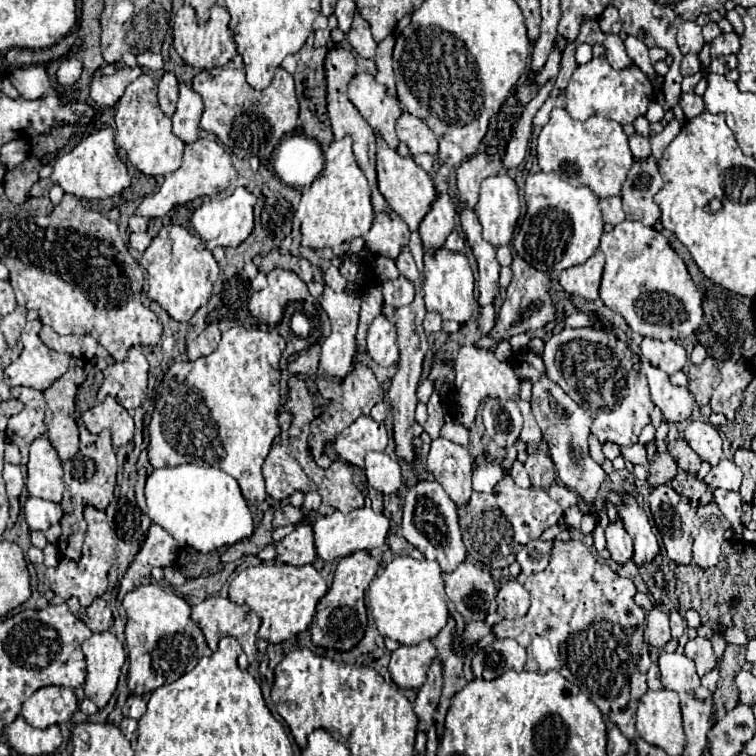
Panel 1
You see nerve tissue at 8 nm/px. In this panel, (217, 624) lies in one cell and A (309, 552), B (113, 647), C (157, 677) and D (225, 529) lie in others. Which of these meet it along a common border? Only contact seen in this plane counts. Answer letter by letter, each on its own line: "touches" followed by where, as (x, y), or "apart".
A: apart
B: apart
C: touches (196, 622)
D: apart

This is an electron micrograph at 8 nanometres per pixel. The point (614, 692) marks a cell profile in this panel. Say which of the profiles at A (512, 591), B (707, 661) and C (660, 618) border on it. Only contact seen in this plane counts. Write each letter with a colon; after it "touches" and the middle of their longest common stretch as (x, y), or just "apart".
A: touches (527, 609)
B: apart
C: touches (644, 629)

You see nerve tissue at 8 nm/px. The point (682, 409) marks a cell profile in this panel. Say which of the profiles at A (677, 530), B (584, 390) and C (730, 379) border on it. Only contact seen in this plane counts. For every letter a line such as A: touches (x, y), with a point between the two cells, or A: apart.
A: apart
B: touches (647, 383)
C: apart

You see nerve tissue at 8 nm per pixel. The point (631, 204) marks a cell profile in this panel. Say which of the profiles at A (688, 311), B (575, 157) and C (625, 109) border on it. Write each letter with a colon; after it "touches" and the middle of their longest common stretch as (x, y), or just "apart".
A: touches (639, 222)
B: touches (625, 177)
C: apart

